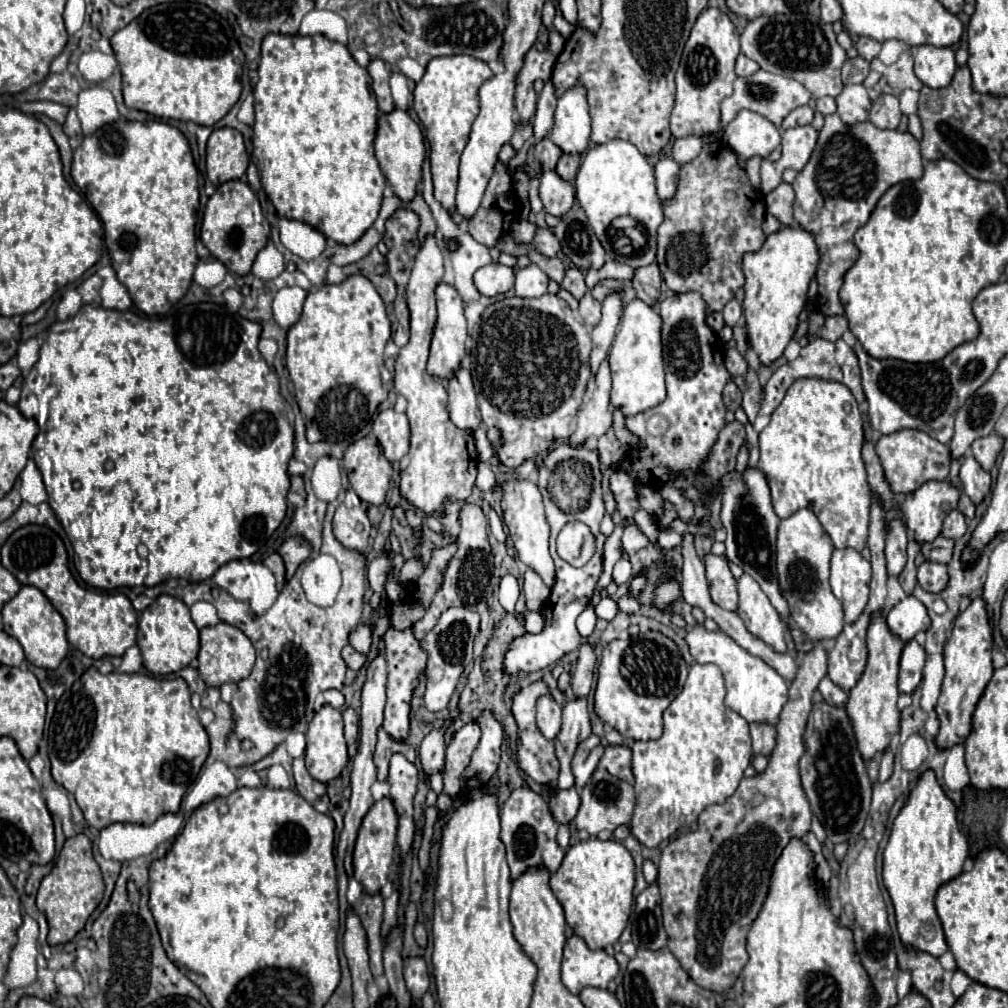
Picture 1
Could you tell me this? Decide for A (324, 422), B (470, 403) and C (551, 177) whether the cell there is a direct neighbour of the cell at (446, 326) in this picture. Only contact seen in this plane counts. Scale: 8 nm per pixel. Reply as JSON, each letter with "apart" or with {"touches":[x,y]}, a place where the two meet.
{"A":"apart","B":{"touches":[454,371]},"C":"apart"}

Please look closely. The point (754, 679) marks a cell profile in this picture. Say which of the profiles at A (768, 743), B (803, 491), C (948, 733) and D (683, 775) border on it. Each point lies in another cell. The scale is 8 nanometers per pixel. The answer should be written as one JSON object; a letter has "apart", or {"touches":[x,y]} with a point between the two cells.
{"A":{"touches":[763,721]},"B":"apart","C":"apart","D":{"touches":[725,689]}}

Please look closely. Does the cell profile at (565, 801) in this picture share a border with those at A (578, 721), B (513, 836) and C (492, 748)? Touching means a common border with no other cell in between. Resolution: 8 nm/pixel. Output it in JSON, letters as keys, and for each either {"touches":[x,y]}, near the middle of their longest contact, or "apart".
{"A":{"touches":[564,788]},"B":{"touches":[551,813]},"C":"apart"}

